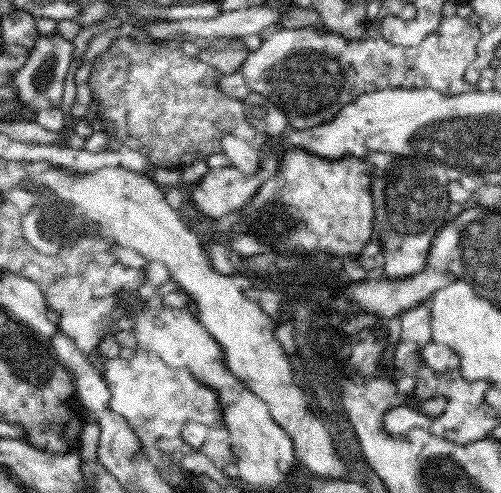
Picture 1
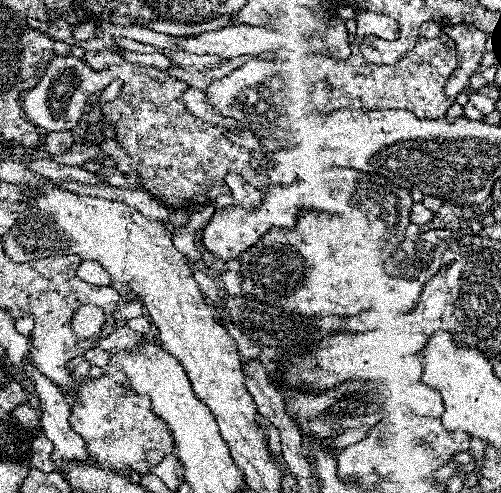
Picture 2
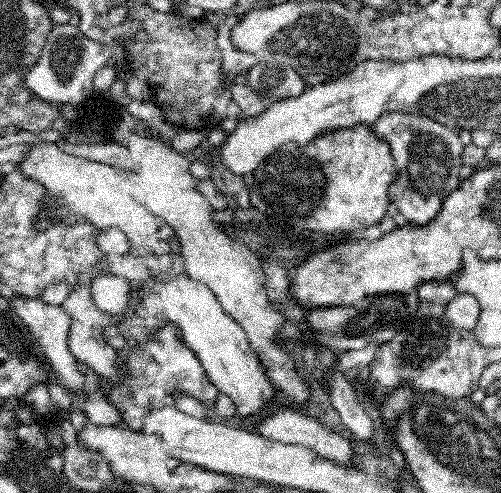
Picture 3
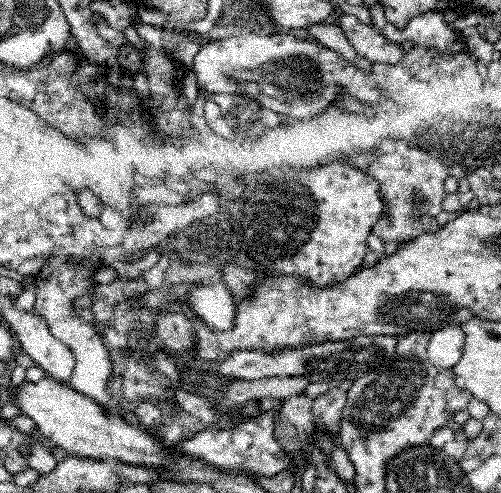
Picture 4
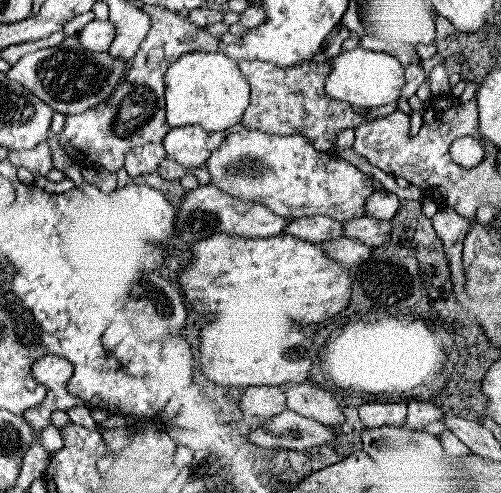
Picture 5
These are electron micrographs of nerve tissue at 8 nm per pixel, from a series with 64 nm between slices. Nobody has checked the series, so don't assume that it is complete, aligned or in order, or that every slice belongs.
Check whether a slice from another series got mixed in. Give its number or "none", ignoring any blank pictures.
5

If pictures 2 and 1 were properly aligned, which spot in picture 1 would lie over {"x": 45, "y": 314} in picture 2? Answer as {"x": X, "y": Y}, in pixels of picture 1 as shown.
{"x": 77, "y": 298}

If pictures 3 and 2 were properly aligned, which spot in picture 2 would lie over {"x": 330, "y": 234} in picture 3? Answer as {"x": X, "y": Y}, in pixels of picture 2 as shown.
{"x": 309, "y": 323}

